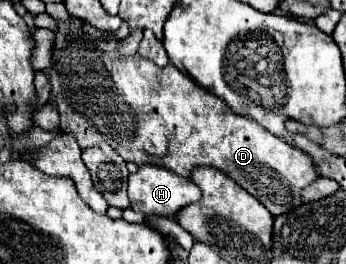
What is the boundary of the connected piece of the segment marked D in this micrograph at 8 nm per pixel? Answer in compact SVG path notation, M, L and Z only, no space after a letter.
M76 18L58 22L52 68L48 68L48 76L52 84L50 102L54 102L60 112L60 132L72 134L80 148L106 142L126 162L168 168L184 178L190 178L196 166L214 166L258 198L272 216L280 216L292 206L302 204L302 190L318 178L312 158L306 152L270 134L256 120L234 114L224 100L208 90L202 90L202 86L198 86L188 74L180 72L174 64L158 68L156 64L142 60L138 54L120 60L116 46L116 40L108 40L106 32L90 26L88 22Z

